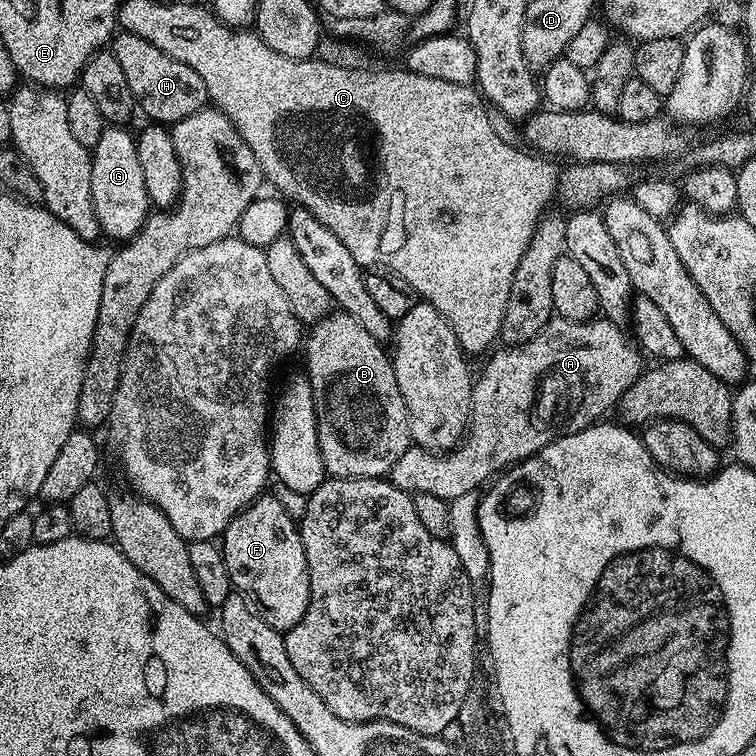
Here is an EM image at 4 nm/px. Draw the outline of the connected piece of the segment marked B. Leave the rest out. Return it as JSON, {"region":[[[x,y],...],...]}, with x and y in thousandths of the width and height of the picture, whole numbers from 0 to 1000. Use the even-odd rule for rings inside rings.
{"region":[[[440,410],[434,417],[427,418],[419,429],[411,430],[409,442],[399,455],[399,467],[402,466],[402,481],[405,496],[413,520],[415,521],[415,542],[418,544],[418,562],[421,563],[421,590],[426,595],[426,611],[429,612],[429,623],[435,631],[448,632],[452,630],[496,630],[508,632],[515,628],[521,616],[521,611],[526,611],[526,606],[532,606],[532,601],[542,590],[542,578],[540,575],[540,544],[537,542],[537,532],[532,526],[532,521],[526,516],[526,505],[521,500],[521,489],[519,488],[519,478],[515,467],[511,464],[509,456],[501,450],[489,447],[487,438],[480,434],[475,426],[468,426],[468,421],[463,421],[463,415]]]}

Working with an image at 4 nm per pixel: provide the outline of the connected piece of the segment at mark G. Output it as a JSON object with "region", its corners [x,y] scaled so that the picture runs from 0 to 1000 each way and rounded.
{"region":[[[164,167],[139,168],[135,183],[130,183],[127,194],[120,197],[122,218],[119,220],[119,257],[124,283],[132,295],[134,308],[153,320],[168,320],[183,310],[183,304],[198,284],[198,271],[193,257],[193,239],[188,235],[188,218],[183,216],[180,180],[169,176]]]}

